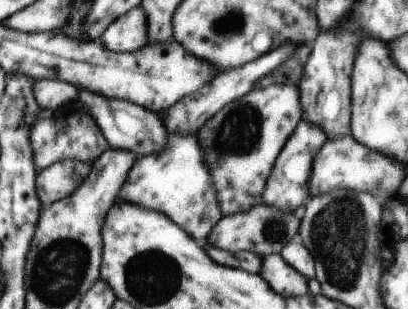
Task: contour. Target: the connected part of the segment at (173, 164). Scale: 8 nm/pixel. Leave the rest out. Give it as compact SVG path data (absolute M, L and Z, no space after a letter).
M203 130L194 134L167 133L167 142L161 152L136 159L116 199L118 202L164 214L204 245L209 231L220 221L222 215L200 145L202 138Z

